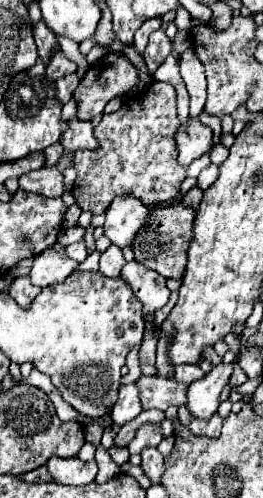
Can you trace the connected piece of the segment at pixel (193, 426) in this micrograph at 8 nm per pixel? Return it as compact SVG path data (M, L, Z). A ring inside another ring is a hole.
M214 414L210 420L200 420L200 418L192 418L192 422L188 424L190 432L194 432L196 436L208 436L208 438L218 438L220 436L220 428L222 428L222 418L218 414Z

